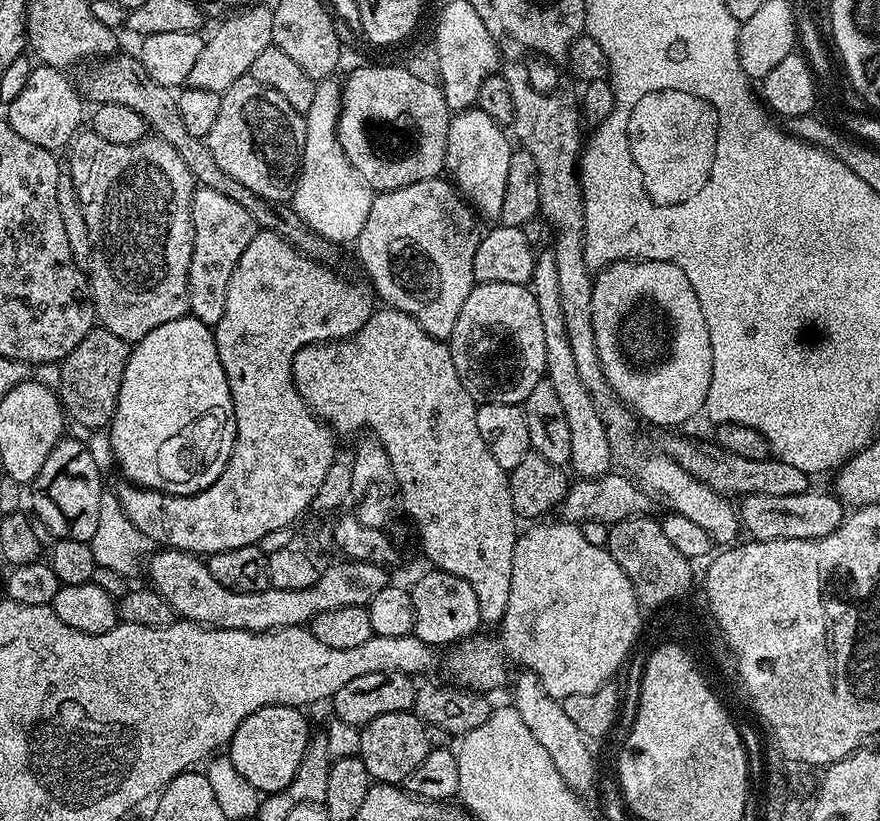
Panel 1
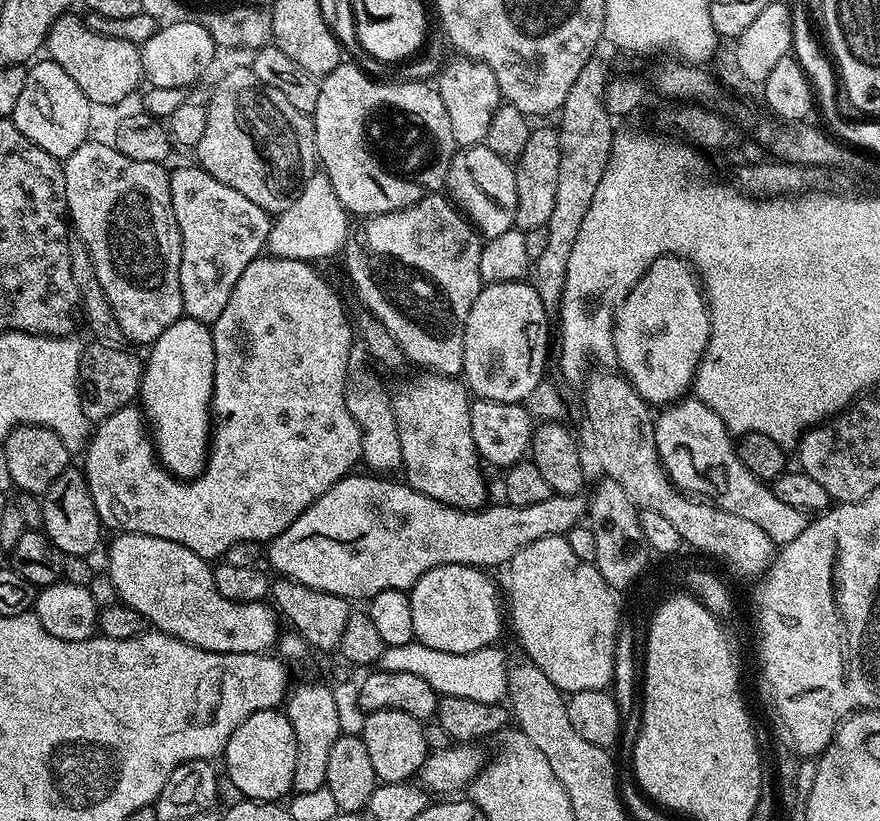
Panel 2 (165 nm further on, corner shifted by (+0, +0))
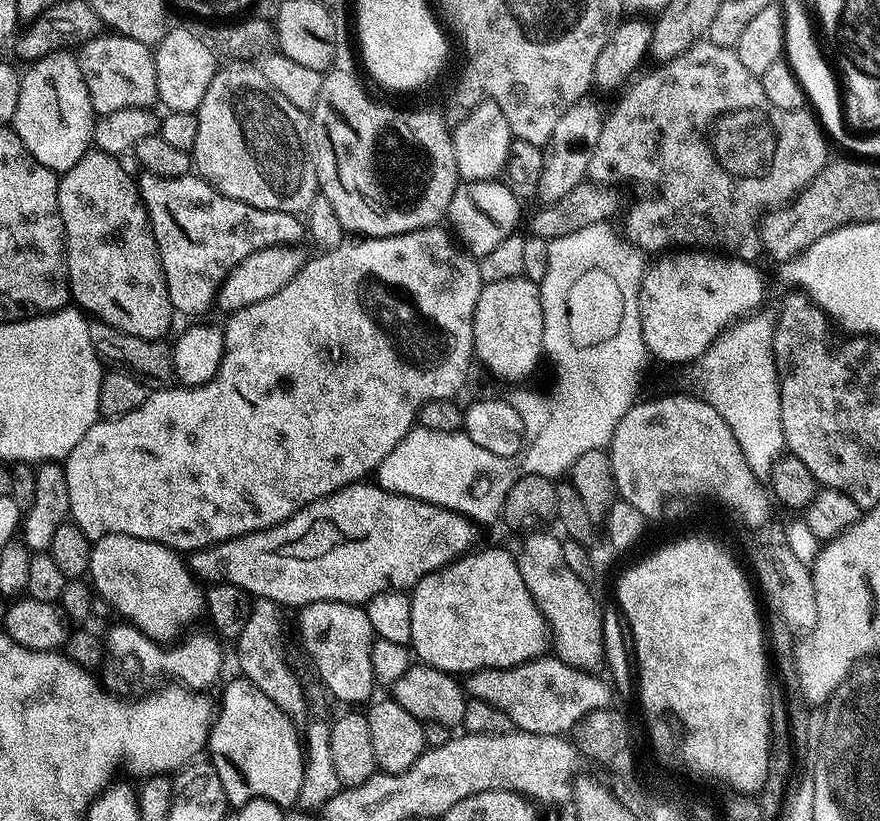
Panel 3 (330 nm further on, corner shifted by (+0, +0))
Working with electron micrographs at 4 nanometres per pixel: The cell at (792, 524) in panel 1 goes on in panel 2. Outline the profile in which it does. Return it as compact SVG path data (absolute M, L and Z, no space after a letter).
M681 398L661 412L664 413L655 417L656 449L665 474L681 492L699 494L717 508L754 522L761 530L766 530L777 546L794 542L794 538L806 530L809 517L782 502L765 481L754 478L754 474L742 466L736 456L733 433L729 432L722 418L710 410L710 406L695 398Z

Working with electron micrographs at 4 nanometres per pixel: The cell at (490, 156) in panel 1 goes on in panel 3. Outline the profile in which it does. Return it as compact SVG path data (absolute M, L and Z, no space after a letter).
M499 179L465 180L457 184L454 198L450 198L446 220L447 223L452 223L451 231L455 239L473 257L479 258L490 254L490 250L497 248L507 236L517 231L516 223L520 220L520 208L520 199Z

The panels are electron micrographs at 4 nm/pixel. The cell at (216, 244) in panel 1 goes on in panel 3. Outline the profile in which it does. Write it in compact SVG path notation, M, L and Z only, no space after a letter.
M147 174L138 180L140 197L148 208L148 221L154 234L154 242L158 246L158 254L162 262L162 270L166 278L166 290L170 294L170 302L177 313L184 316L200 318L208 307L217 303L220 288L224 279L250 254L263 248L296 246L305 239L306 224L295 212L282 210L258 210L258 206L246 206L246 202L238 202L234 198L226 198L218 189L211 188L199 175L189 174L182 178L158 178Z

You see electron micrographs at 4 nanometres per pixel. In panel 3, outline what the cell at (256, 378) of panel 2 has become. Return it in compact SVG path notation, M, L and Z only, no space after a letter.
M433 226L430 228L419 228L406 234L397 236L366 236L362 239L345 238L337 249L321 251L316 257L309 259L303 268L298 270L298 274L278 294L266 298L257 304L251 304L249 308L243 308L237 312L231 313L227 317L228 324L223 325L224 329L224 353L222 362L216 371L216 377L205 384L195 386L169 386L167 388L157 388L149 391L146 402L138 410L130 410L130 414L122 414L115 418L101 418L96 421L90 430L86 430L86 435L82 437L82 442L70 450L68 459L63 461L64 473L66 474L66 490L70 494L70 513L71 523L77 524L78 527L88 535L89 540L95 542L102 539L103 536L110 534L130 534L134 538L143 540L153 540L159 544L165 544L168 548L174 548L181 554L191 554L197 548L210 548L214 544L221 544L227 540L233 540L236 536L244 536L247 532L261 532L267 528L272 528L275 524L286 522L298 510L302 510L310 502L318 498L328 496L331 492L337 492L339 488L344 488L348 484L359 484L365 478L371 477L376 471L376 467L386 458L394 446L398 444L406 433L415 425L419 409L426 401L447 400L458 396L458 392L465 386L470 364L474 362L475 348L473 346L473 322L482 281L480 279L479 263L463 247L458 246L457 241L453 239L447 231L443 232L443 227Z

